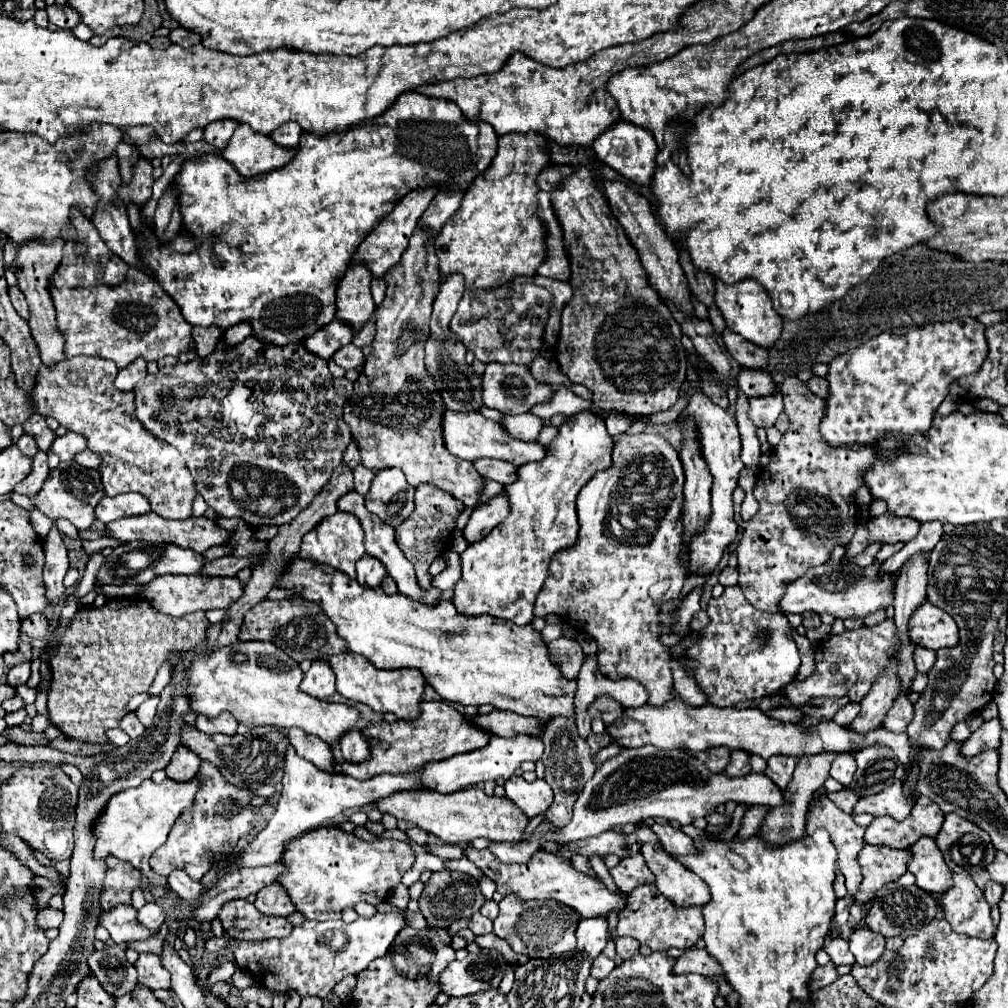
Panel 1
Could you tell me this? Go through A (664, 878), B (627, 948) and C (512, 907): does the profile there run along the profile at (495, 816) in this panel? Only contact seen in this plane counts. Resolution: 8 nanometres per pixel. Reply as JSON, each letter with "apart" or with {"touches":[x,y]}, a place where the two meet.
{"A":"apart","B":"apart","C":"apart"}

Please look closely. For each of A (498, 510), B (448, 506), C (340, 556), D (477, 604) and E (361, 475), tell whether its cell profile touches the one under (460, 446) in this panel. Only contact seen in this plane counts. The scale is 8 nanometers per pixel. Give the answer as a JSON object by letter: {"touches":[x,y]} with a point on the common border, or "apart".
{"A":"apart","B":"apart","C":"apart","D":{"touches":[534,461]},"E":"apart"}

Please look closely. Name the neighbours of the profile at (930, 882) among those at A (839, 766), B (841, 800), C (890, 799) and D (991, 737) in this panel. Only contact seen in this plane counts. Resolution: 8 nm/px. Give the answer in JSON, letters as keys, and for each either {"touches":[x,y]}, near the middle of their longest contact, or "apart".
{"A":"apart","B":"apart","C":"apart","D":"apart"}

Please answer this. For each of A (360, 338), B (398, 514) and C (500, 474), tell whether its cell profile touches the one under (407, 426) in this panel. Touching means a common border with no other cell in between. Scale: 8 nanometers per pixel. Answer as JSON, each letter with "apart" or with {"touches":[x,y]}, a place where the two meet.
{"A":{"touches":[375,329]},"B":{"touches":[400,471]},"C":{"touches":[476,470]}}

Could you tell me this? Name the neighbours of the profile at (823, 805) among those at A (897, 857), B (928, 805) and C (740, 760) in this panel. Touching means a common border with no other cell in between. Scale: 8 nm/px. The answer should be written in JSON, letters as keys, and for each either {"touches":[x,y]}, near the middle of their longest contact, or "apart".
{"A":{"touches":[860,870]},"B":{"touches":[862,837]},"C":"apart"}

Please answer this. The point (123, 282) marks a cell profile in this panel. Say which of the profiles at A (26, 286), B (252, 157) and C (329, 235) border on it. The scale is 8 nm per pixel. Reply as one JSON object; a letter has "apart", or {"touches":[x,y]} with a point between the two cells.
{"A":{"touches":[54,306]},"B":"apart","C":{"touches":[174,301]}}

